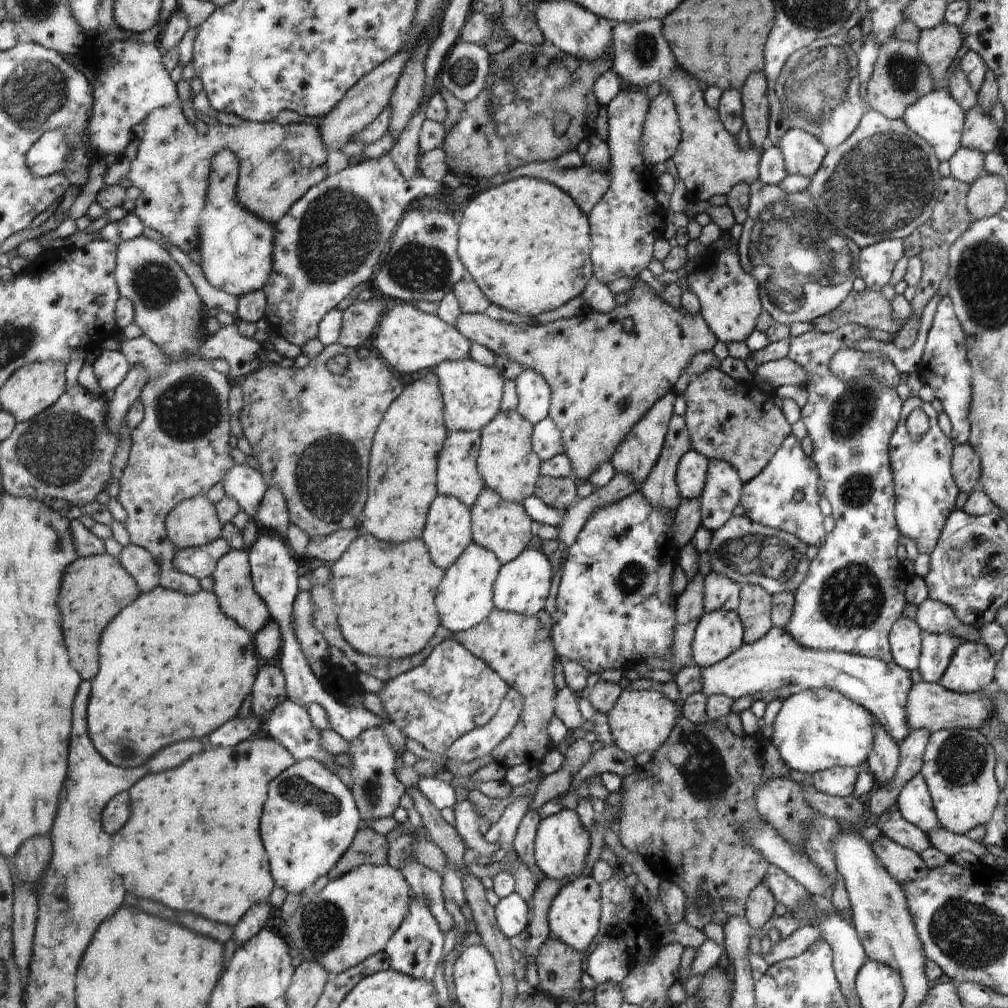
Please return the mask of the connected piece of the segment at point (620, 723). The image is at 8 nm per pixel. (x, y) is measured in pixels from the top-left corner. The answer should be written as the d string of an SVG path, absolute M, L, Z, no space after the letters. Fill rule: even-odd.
M626 688L620 693L607 718L614 744L634 757L642 752L654 753L667 742L670 730L674 730L672 726L676 720L676 706L659 691Z

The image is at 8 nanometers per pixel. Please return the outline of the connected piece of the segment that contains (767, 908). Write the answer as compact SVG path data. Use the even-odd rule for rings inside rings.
M763 882L760 883L745 902L745 915L750 928L758 932L775 914L774 906L776 902L771 890Z

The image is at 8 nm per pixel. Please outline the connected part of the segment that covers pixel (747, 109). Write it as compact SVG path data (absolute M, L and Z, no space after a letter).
M752 72L750 78L747 79L747 82L743 85L743 88L740 90L741 92L741 99L742 99L742 106L743 106L743 119L745 128L749 132L749 137L751 140L751 146L753 148L760 148L760 150L764 149L762 148L762 144L764 144L764 140L766 140L766 134L770 134L768 132L768 98L766 98L766 79L764 78L764 72Z

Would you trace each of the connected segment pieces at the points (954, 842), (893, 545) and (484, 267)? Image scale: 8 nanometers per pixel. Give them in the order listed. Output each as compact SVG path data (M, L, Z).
M942 826L940 830L927 834L927 838L930 844L932 844L932 847L938 848L940 852L944 852L944 854L947 854L949 857L954 856L956 852L964 851L972 852L972 854L979 859L990 854L984 844L974 841L966 835L948 832L948 830Z
M854 323L837 328L834 332L810 330L797 337L790 337L787 356L796 361L808 376L804 387L807 394L806 404L801 408L800 418L812 439L814 452L812 460L819 466L820 476L824 479L824 494L832 507L835 526L828 532L828 538L818 548L811 561L810 572L802 586L794 592L792 618L785 624L785 630L806 648L816 650L836 650L853 655L879 658L892 662L894 654L890 650L888 634L897 620L902 618L906 606L906 586L911 572L900 564L896 556L898 536L894 520L894 478L888 456L889 440L898 426L903 400L895 388L888 388L872 374L862 378L840 380L831 371L831 360L838 350L854 349L858 340L868 338L868 329Z
M520 177L494 185L469 200L458 222L457 255L492 305L536 316L576 298L592 278L588 218L551 182Z

